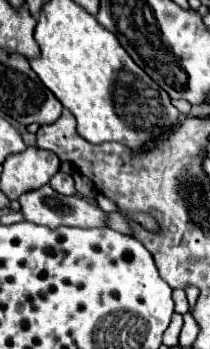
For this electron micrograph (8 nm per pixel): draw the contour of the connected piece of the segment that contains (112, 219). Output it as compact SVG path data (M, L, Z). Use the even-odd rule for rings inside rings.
M111 212L106 214L106 226L114 229L120 233L131 236L130 227L127 221L116 212Z

